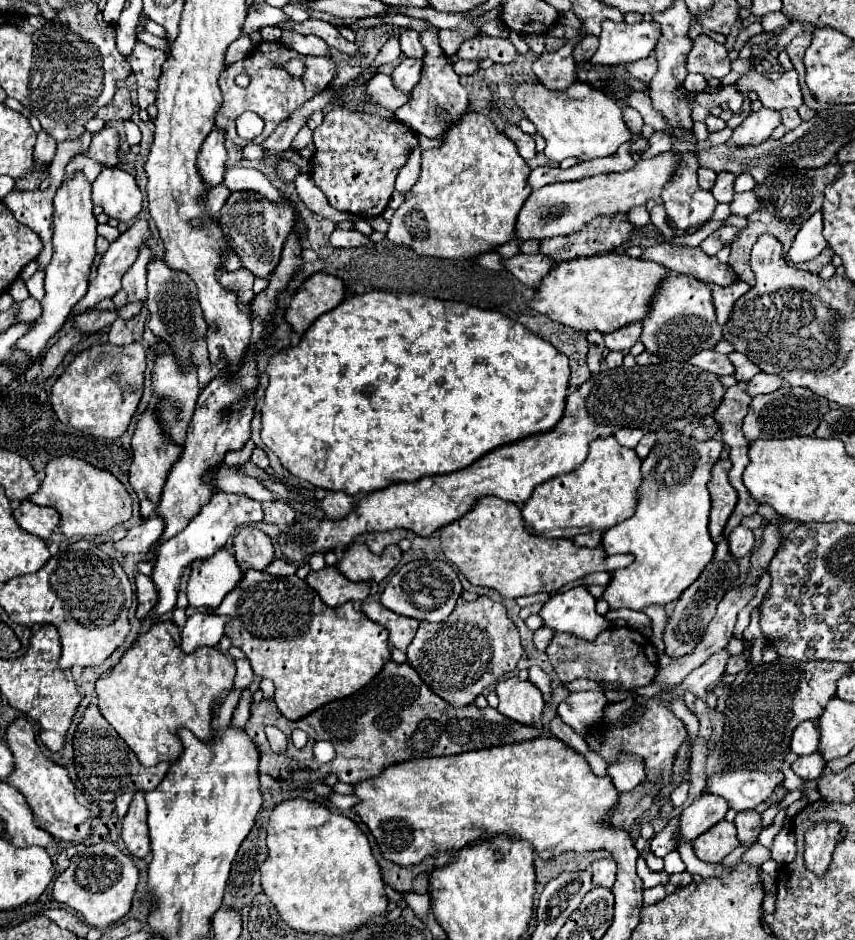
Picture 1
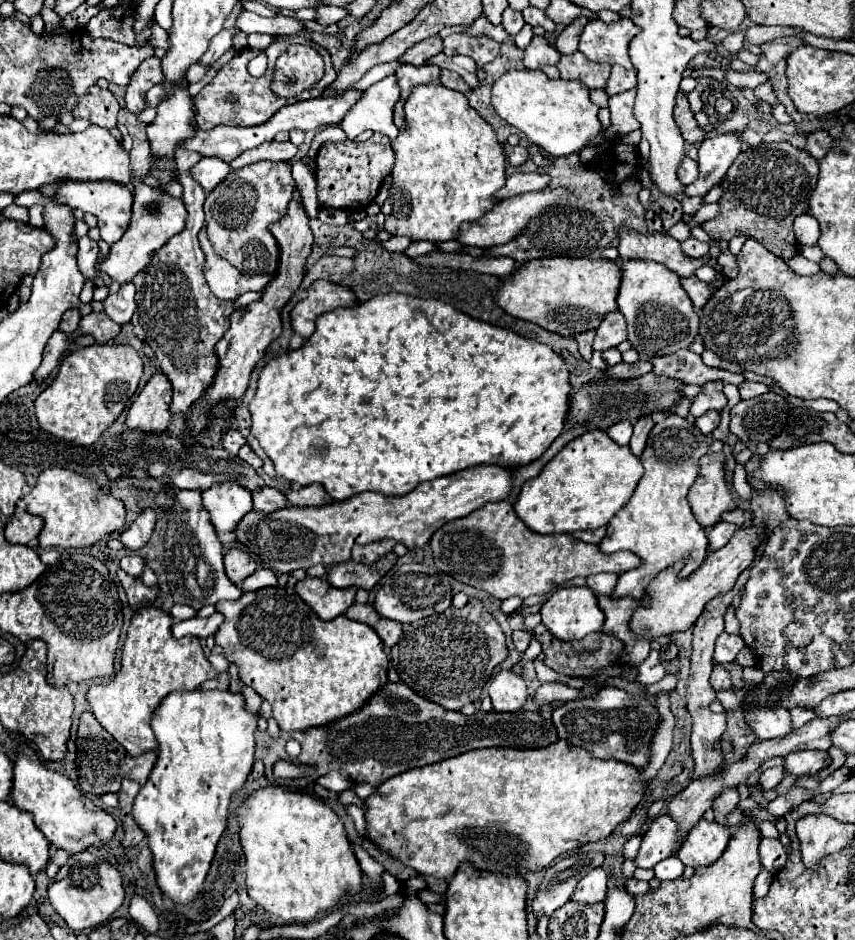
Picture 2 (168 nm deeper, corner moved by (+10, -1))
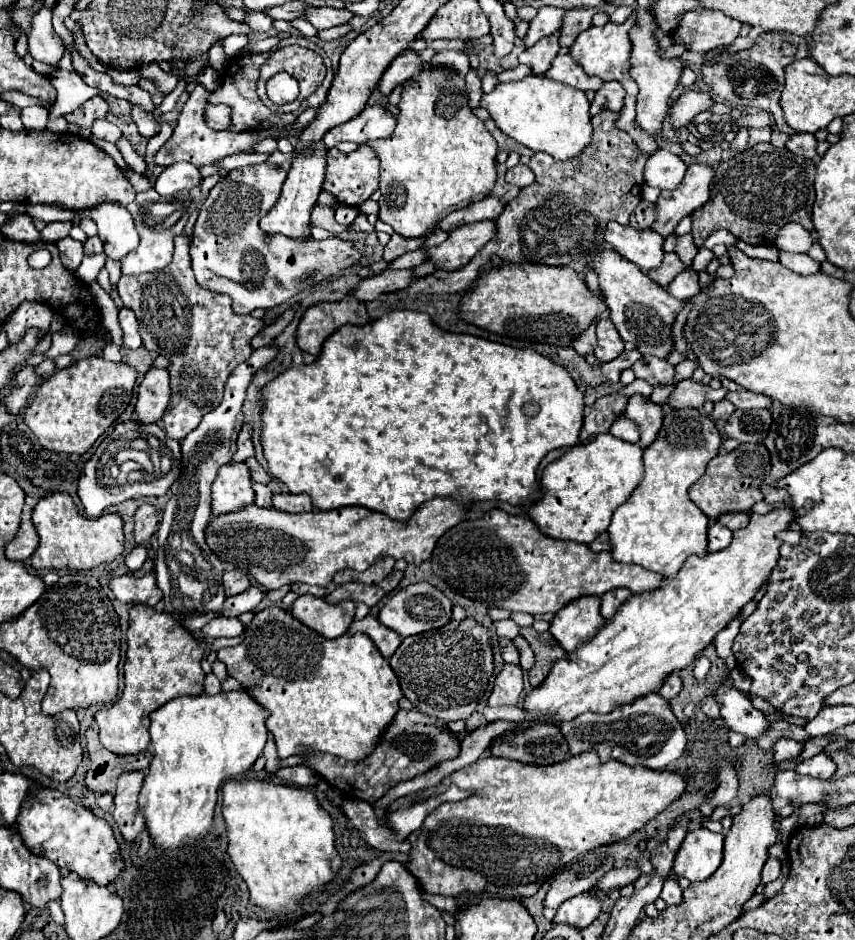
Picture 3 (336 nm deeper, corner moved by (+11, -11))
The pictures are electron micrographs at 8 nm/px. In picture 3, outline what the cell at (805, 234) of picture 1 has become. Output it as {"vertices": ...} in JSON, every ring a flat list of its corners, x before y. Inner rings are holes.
{"vertices":[[799,223,785,225,777,233,777,241,775,241,777,249,791,251,791,253,807,253,811,249,811,245,813,245,811,233,805,227,801,227]]}

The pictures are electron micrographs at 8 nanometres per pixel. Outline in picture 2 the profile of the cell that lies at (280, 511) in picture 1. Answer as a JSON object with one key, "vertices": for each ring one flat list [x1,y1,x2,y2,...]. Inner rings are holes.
{"vertices":[[264,485,254,491,254,509,260,513,270,513,270,511,276,511,278,507,284,507,284,505,288,505,288,501,278,489]]}

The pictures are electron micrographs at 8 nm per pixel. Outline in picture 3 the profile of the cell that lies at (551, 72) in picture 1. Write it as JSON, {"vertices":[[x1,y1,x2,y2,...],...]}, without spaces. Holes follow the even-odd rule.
{"vertices":[[555,33,551,37,545,37,545,39,537,41,533,47,525,49,519,55,519,63,527,65,531,69,531,75,543,75,549,69,553,57,559,53,557,37,559,37,559,33]]}

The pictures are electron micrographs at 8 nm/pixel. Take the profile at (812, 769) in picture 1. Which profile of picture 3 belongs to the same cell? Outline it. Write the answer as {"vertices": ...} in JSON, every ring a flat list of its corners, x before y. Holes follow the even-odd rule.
{"vertices":[[819,753,819,755,799,763,795,771,801,775,807,775,807,777,815,777,815,779,829,779,835,773,835,767,837,765,825,753]]}

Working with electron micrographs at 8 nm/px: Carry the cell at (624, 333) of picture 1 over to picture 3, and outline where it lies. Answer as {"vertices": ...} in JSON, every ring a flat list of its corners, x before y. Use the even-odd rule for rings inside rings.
{"vertices":[[599,319,597,321,597,347,595,347,595,357,605,363,613,361,623,353,623,339,615,325,609,319]]}

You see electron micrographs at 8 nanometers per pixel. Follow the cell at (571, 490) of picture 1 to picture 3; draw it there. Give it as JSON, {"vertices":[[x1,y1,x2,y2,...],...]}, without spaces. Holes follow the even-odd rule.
{"vertices":[[597,435,563,457,553,461,541,479,541,497,529,507,529,519,543,535,553,539,569,539,577,543,591,543,597,535,607,531,613,511,623,505,643,479,643,459,637,445,615,439,613,435]]}

